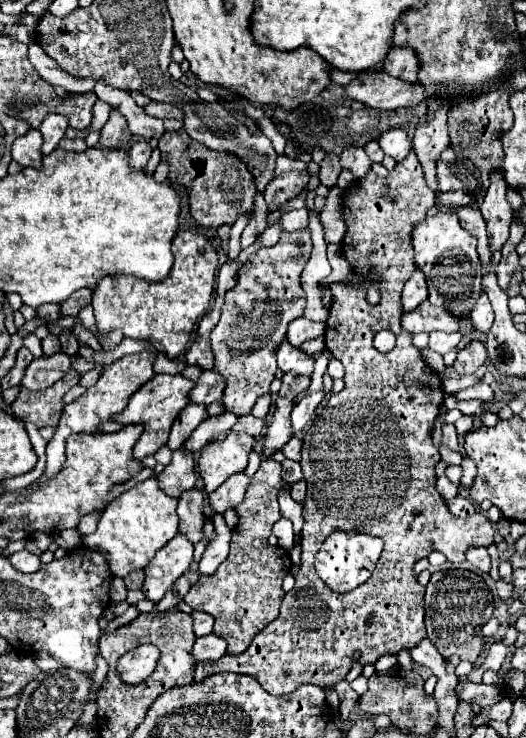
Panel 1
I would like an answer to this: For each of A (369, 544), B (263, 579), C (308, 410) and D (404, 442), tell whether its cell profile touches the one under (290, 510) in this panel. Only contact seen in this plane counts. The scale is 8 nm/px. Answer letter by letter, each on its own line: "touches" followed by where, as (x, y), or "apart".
A: apart
B: touches (277, 499)
C: apart
D: touches (302, 518)

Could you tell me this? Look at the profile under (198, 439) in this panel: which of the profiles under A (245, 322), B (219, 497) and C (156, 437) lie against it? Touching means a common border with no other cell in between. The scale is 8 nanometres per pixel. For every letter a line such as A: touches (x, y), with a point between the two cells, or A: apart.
A: touches (232, 412)
B: apart
C: apart

